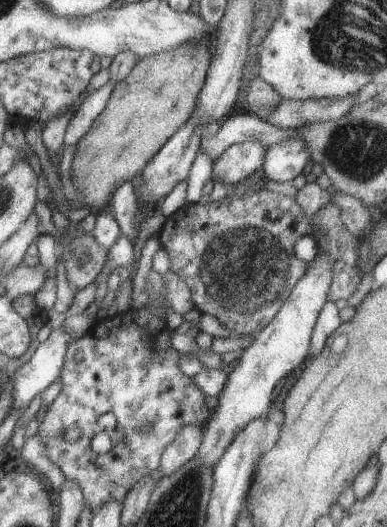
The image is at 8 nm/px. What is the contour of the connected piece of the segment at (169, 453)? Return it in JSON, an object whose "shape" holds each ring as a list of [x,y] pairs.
{"shape":[[[186,425],[176,432],[178,434],[174,436],[174,440],[168,443],[168,446],[164,446],[160,456],[159,466],[162,476],[168,476],[173,470],[178,470],[184,462],[194,457],[194,452],[200,446],[200,438],[202,438],[200,427]]]}

